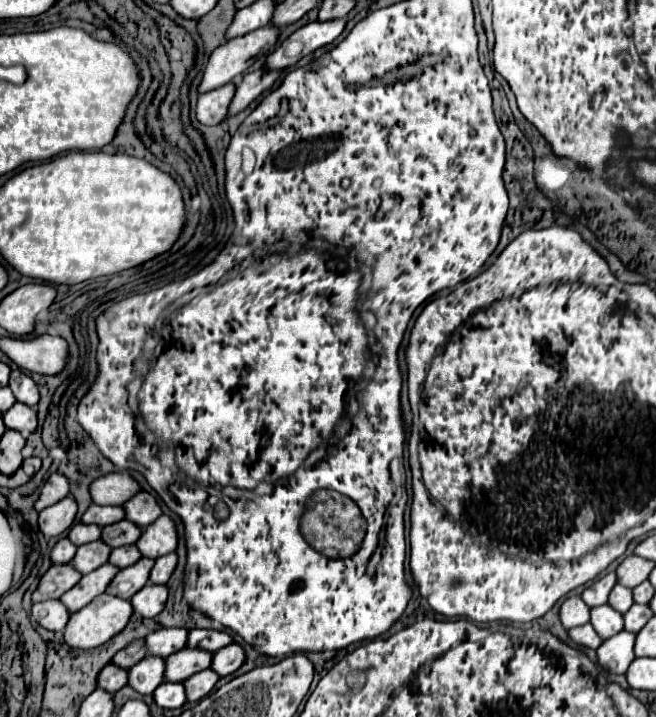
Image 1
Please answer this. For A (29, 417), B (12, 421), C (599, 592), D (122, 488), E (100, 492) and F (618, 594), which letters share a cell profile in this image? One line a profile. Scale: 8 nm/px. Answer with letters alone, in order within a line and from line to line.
A B
C
D E
F

